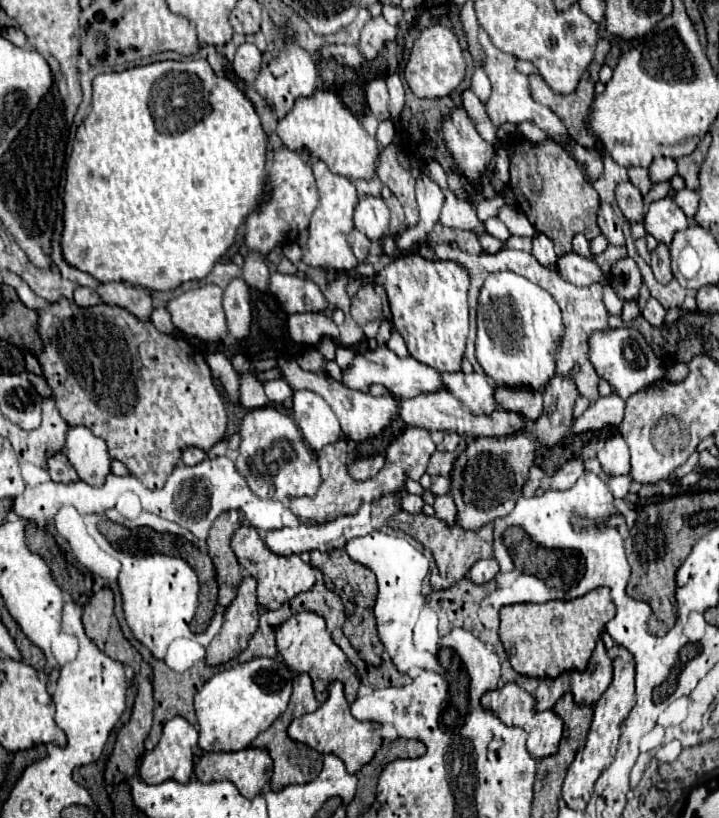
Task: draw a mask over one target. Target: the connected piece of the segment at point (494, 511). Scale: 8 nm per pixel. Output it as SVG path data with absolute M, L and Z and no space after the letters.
M513 434L505 440L477 438L457 458L451 472L451 498L457 506L457 524L465 530L479 530L495 518L507 516L529 476L535 458L535 442L527 434Z

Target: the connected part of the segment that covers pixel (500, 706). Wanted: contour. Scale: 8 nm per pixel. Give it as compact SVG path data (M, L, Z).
M509 682L497 690L491 690L481 698L481 706L485 710L493 712L505 726L519 726L529 734L527 750L533 758L547 758L557 750L557 744L561 740L561 734L563 734L563 722L551 710L535 712L533 704L535 704L535 698L531 694L527 694L525 690L521 690L515 682Z

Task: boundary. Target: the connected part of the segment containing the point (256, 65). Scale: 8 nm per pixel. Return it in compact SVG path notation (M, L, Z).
M241 44L235 52L235 60L233 60L233 70L235 74L245 80L245 82L253 82L261 70L261 52L257 50L255 44Z

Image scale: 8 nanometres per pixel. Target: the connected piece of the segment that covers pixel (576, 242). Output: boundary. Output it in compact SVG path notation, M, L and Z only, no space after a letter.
M575 234L575 238L573 238L573 250L575 250L579 256L585 256L585 258L591 256L589 242L587 242L587 238L585 238L583 234Z

